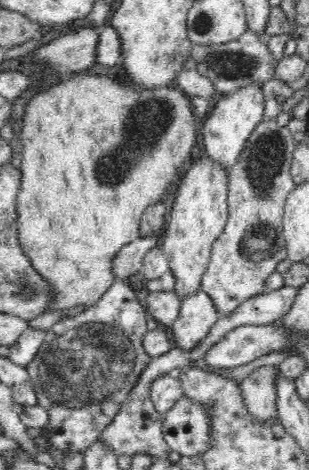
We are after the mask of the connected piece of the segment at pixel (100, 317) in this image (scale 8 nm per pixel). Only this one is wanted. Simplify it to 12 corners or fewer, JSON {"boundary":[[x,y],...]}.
{"boundary":[[128,281],[26,367],[51,449],[100,440],[150,363]]}

